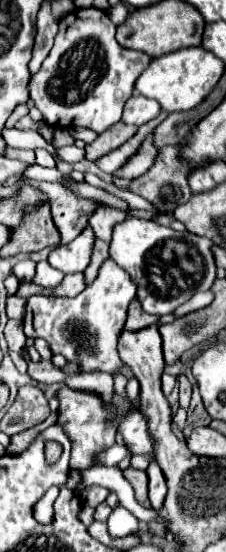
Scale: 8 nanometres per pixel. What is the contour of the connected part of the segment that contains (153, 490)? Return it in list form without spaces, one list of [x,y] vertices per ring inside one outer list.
[[[156,461],[150,463],[148,467],[148,479],[150,479],[150,487],[148,487],[148,497],[150,497],[150,503],[152,503],[152,509],[162,509],[164,505],[164,497],[166,497],[166,481],[164,481],[164,475],[158,467]]]

